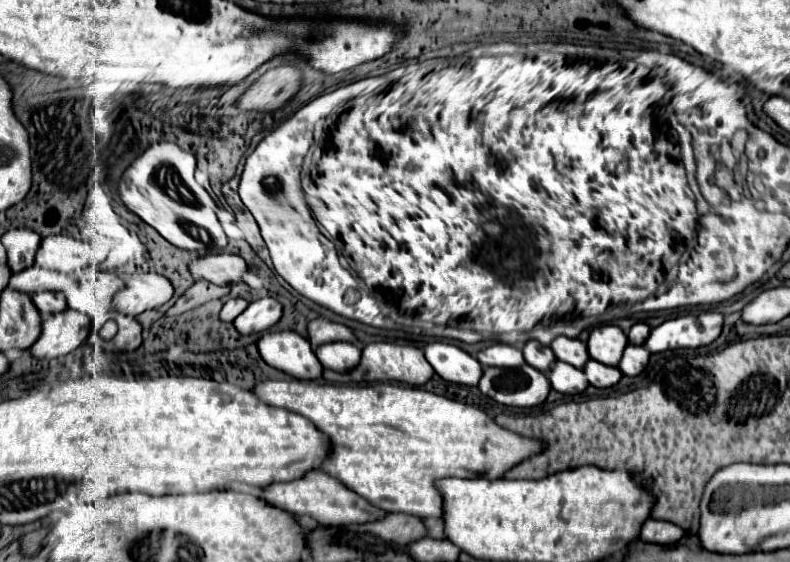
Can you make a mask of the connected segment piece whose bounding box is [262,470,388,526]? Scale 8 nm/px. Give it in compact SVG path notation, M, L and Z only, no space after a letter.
M322 470L308 472L300 480L272 484L264 490L262 498L276 508L288 510L290 514L296 514L296 516L308 514L326 526L348 526L352 522L374 522L376 518L384 518L384 514L388 514L372 506L368 500L360 498L358 494L352 494L352 490L348 490L342 482L336 482L336 478L332 478L330 474L324 474Z

